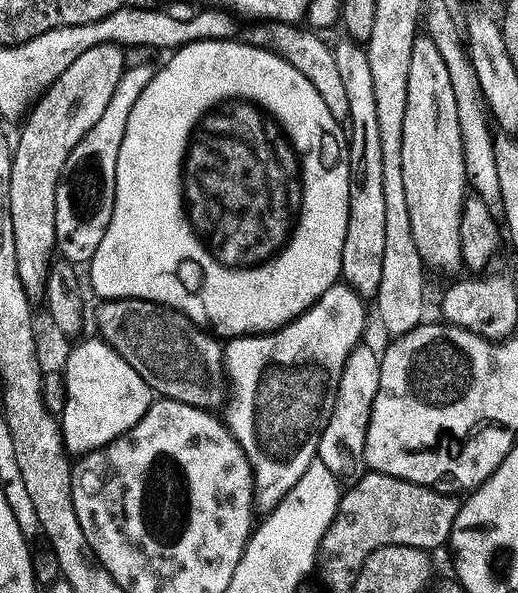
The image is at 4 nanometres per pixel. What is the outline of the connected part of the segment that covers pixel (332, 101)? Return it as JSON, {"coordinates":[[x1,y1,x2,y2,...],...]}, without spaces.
{"coordinates":[[263,23,258,27,260,29,244,28,241,33,242,42,273,50,277,55,283,56,299,73,307,77,311,85,315,85,315,89,319,89,319,97,327,100,327,109,331,109,331,117,335,117,338,121,348,120,345,100,347,92,343,89,343,81,336,69,333,50,327,43,325,45,320,38,322,36,312,30,287,23]]}

